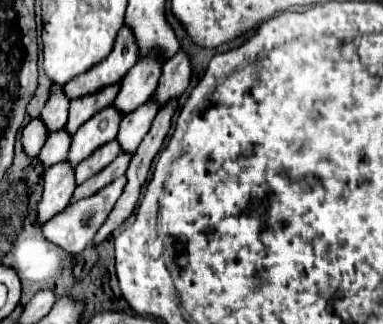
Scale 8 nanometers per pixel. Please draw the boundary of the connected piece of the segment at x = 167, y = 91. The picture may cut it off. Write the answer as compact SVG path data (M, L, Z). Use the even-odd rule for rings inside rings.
M180 50L176 54L176 58L172 58L172 62L166 62L162 66L162 76L160 76L160 84L154 92L154 102L158 106L166 106L170 100L176 100L184 94L184 90L190 84L190 60L188 56Z

